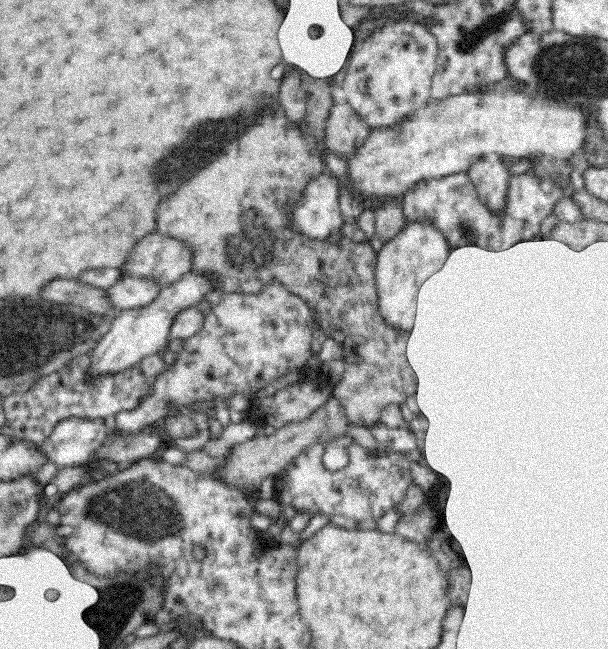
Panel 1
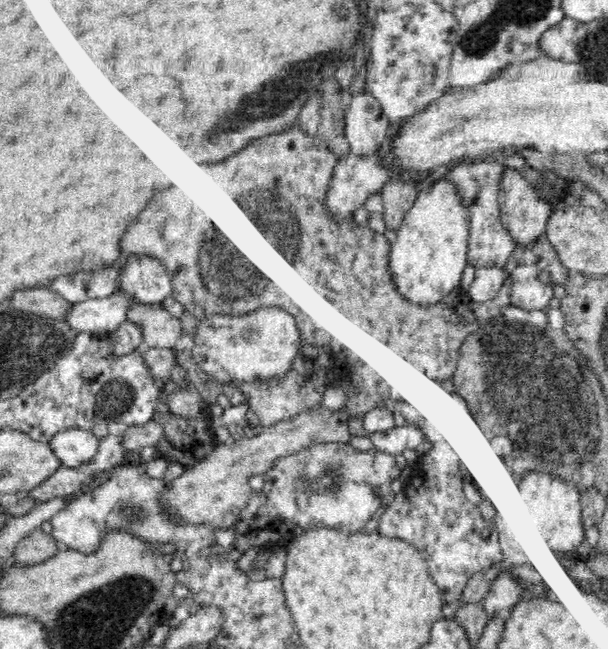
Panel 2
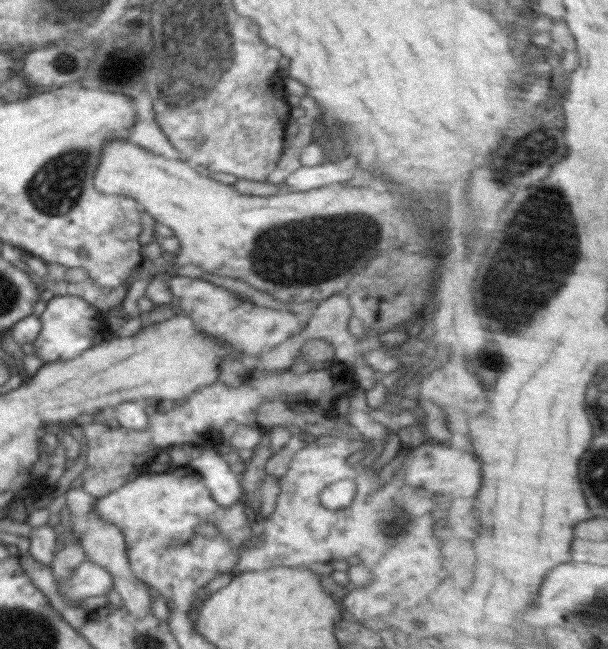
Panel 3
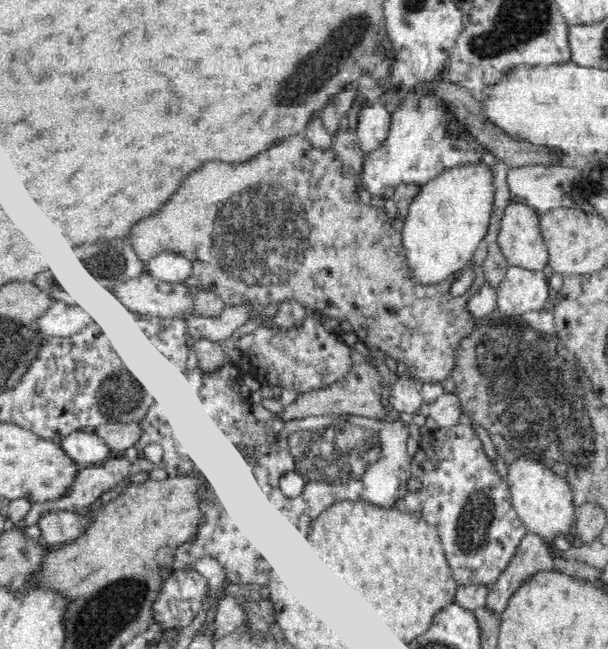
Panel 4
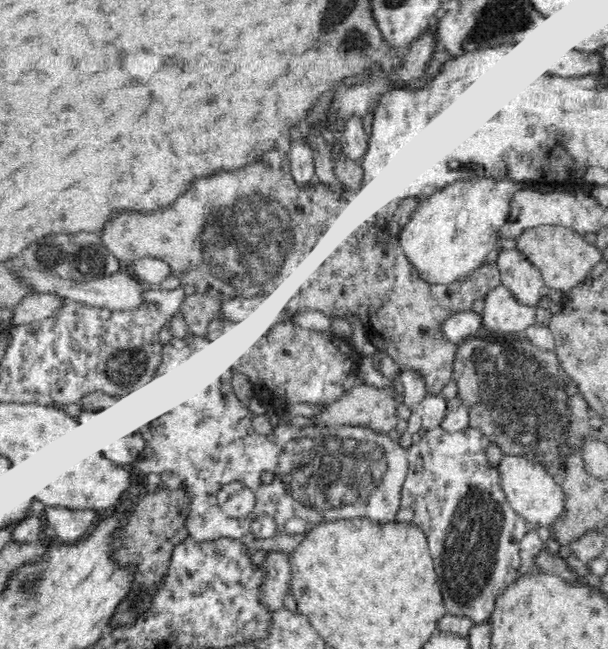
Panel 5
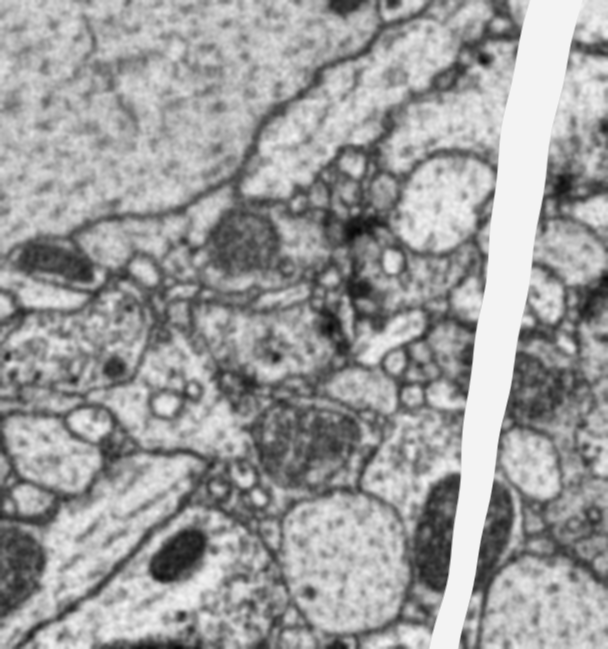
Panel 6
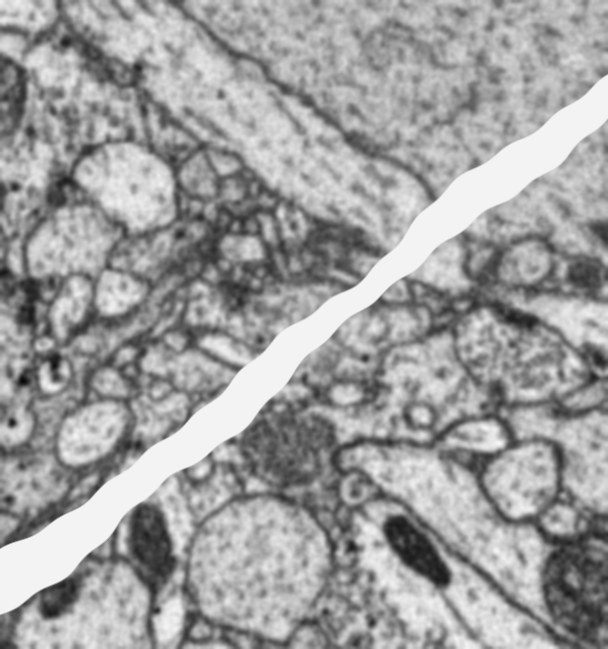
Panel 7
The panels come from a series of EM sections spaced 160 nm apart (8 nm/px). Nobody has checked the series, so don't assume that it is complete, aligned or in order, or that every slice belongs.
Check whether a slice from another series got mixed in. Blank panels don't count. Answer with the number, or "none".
3

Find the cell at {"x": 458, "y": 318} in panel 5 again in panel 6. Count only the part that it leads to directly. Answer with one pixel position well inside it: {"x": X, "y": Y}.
{"x": 371, "y": 345}

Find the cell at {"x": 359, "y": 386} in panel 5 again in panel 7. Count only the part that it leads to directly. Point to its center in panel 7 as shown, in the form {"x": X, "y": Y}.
{"x": 191, "y": 370}

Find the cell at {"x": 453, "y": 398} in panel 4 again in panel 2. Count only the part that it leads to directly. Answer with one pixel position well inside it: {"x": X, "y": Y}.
{"x": 394, "y": 441}

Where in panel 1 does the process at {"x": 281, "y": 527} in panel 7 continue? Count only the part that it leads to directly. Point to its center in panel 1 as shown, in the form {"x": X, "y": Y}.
{"x": 374, "y": 601}

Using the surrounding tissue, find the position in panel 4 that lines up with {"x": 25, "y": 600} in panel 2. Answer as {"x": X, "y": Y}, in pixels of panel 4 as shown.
{"x": 17, "y": 607}

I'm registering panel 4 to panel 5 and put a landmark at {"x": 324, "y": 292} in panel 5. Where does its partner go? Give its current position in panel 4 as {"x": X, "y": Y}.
{"x": 327, "y": 278}

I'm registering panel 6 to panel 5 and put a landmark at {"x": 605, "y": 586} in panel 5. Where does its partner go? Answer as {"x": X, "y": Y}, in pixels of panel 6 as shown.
{"x": 605, "y": 580}

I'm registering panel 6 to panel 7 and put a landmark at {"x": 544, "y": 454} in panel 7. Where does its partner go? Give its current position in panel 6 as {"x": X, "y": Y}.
{"x": 44, "y": 433}

